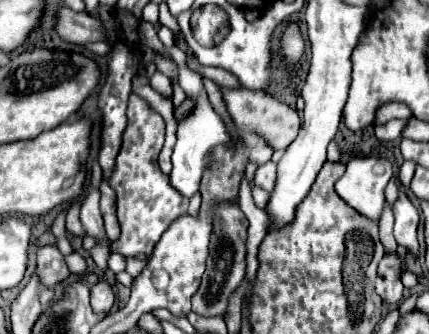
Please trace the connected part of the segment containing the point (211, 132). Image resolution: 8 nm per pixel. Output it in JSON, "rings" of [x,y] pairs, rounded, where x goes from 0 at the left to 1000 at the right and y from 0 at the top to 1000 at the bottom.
{"rings":[[[331,63],[324,87],[329,93],[324,96],[324,111],[331,132],[373,162],[394,168],[415,189],[417,251],[424,257],[424,269],[434,275],[434,287],[438,287],[438,293],[452,293],[452,305],[457,305],[457,317],[443,329],[443,341],[434,341],[434,353],[415,371],[415,425],[410,425],[410,437],[406,437],[406,461],[401,461],[401,491],[406,491],[406,503],[401,503],[401,515],[396,515],[396,557],[410,563],[420,581],[429,581],[429,587],[443,593],[452,575],[462,575],[466,533],[471,533],[471,515],[476,515],[476,503],[480,503],[480,485],[476,485],[476,479],[480,479],[485,449],[490,449],[494,437],[503,437],[503,431],[538,434],[538,407],[529,395],[529,386],[522,383],[517,353],[499,335],[499,323],[494,323],[494,311],[490,311],[490,299],[485,299],[485,275],[480,275],[480,263],[476,263],[471,234],[466,234],[462,222],[452,222],[452,216],[436,201],[431,186],[434,162],[410,138],[399,144],[385,141],[371,120],[366,93],[354,69]]]}

